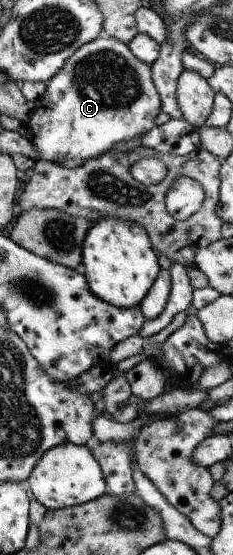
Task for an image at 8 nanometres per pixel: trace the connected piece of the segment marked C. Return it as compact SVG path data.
M111 36L106 39L97 37L95 40L83 44L83 46L81 46L81 48L79 48L79 50L77 50L69 60L67 60L63 65L63 68L61 68L61 70L59 70L51 80L48 80L47 88L45 92L43 92L43 96L39 96L35 103L36 105L31 113L31 118L25 123L29 133L29 140L35 148L39 150L37 154L39 154L40 160L52 163L57 162L57 165L65 166L73 166L73 164L84 163L89 159L100 157L101 155L104 155L105 152L109 152L113 146L117 146L119 142L127 142L127 140L133 140L133 138L141 138L147 130L154 128L156 125L155 118L157 118L157 114L160 113L161 108L159 92L157 92L157 89L153 84L153 78L151 78L151 67L148 64L141 62L141 60L131 52L128 45Z

